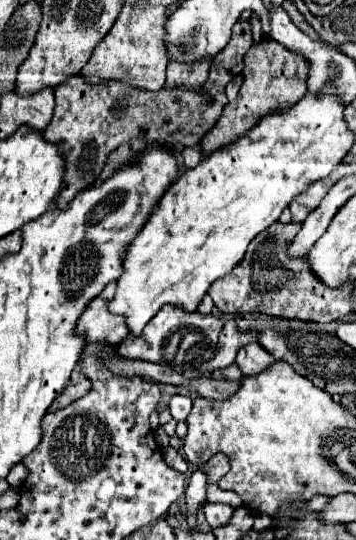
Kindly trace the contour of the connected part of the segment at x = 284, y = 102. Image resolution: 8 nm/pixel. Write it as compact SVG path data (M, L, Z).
M264 39L258 45L250 47L250 51L244 57L244 83L240 87L240 93L236 97L236 101L232 101L230 105L224 107L224 113L220 117L220 121L214 125L214 129L210 129L202 141L202 157L222 149L224 145L238 141L240 137L244 137L244 133L248 133L262 117L276 113L276 111L284 111L290 105L296 105L300 101L300 97L304 97L306 93L306 77L308 77L308 63L298 57L296 53L288 53L278 41L274 39Z

